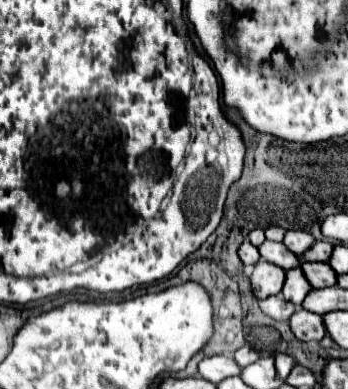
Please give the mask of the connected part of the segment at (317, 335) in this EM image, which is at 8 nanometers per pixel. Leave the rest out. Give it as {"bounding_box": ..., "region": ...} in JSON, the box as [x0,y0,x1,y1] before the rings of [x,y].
{"bounding_box":[289,309,327,341],"region":[[[299,309],[295,315],[291,315],[289,323],[291,323],[295,337],[301,341],[321,341],[327,335],[323,317],[307,309]]]}

